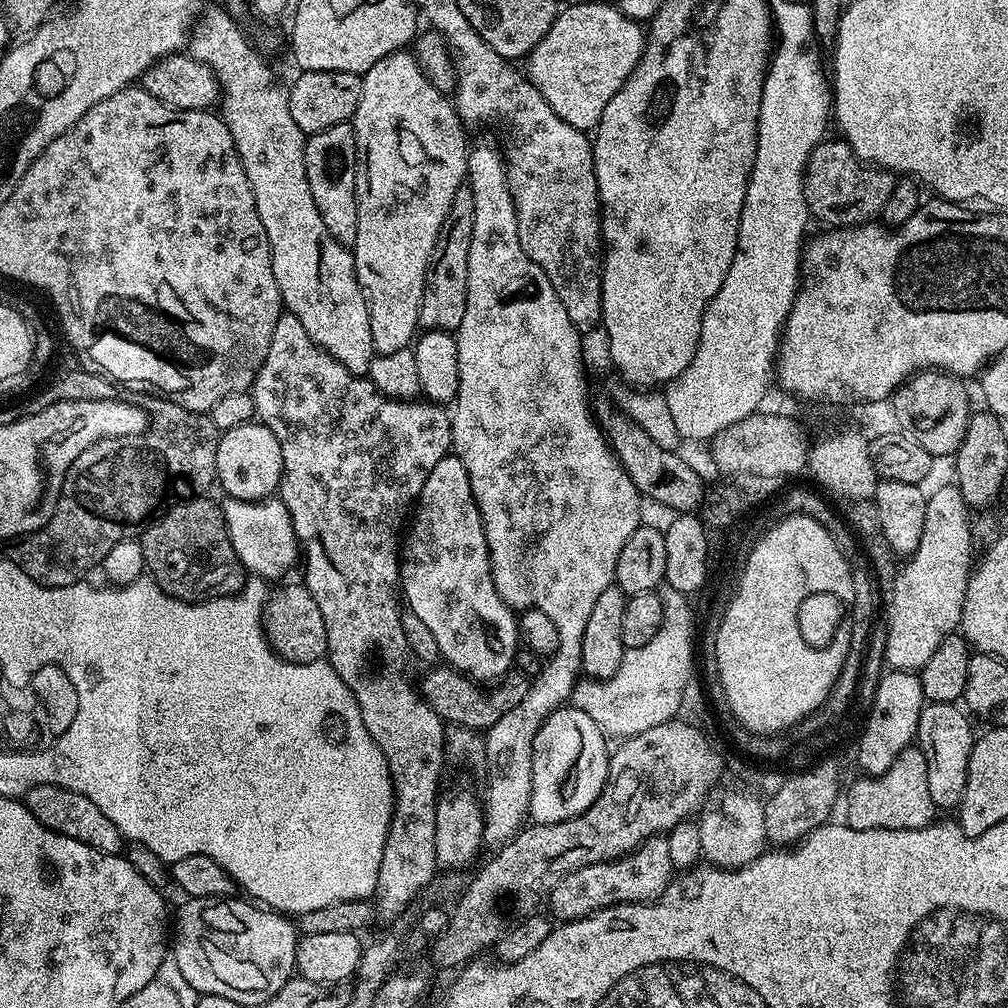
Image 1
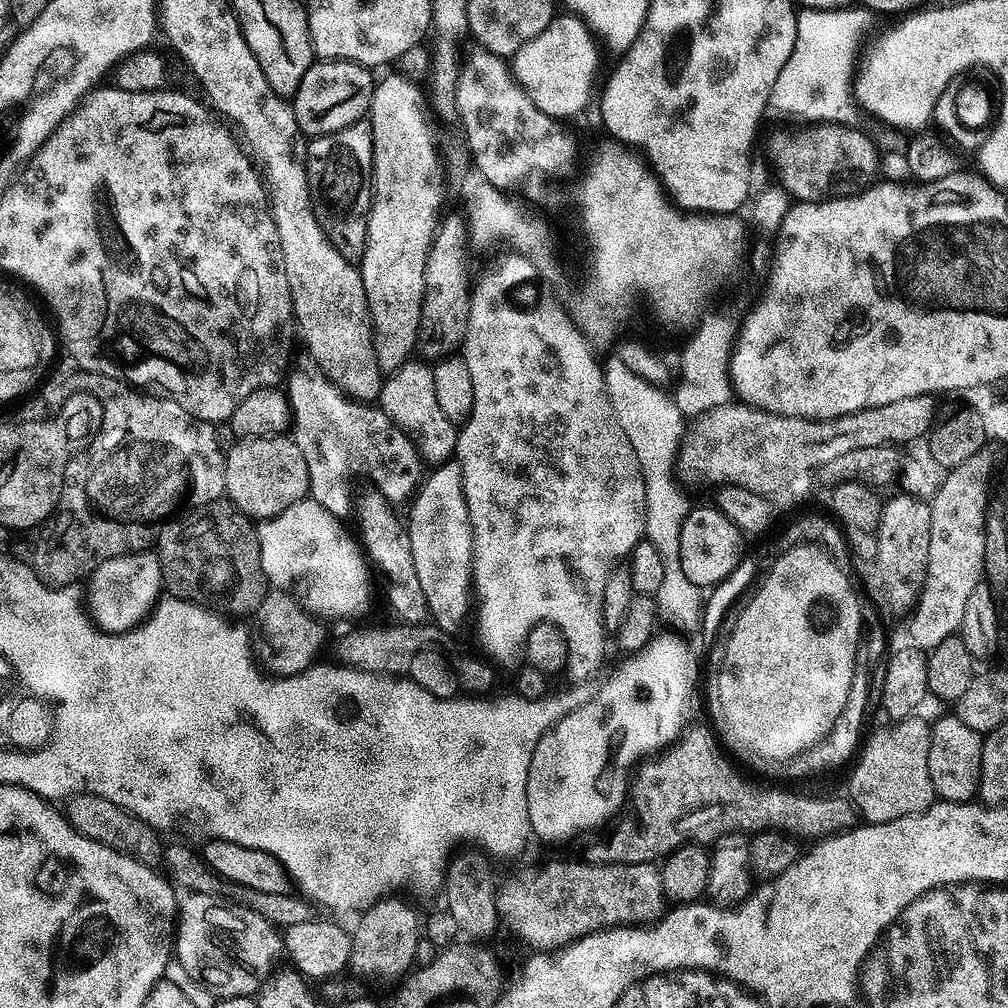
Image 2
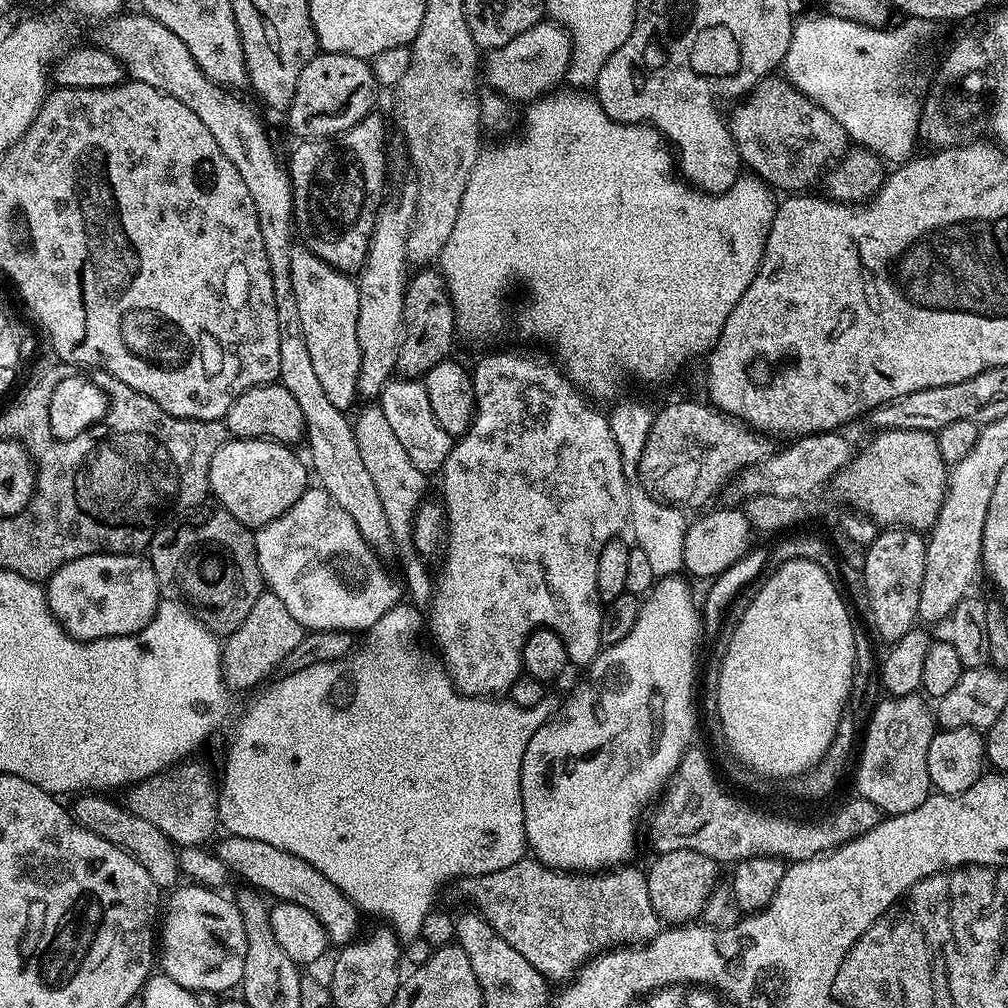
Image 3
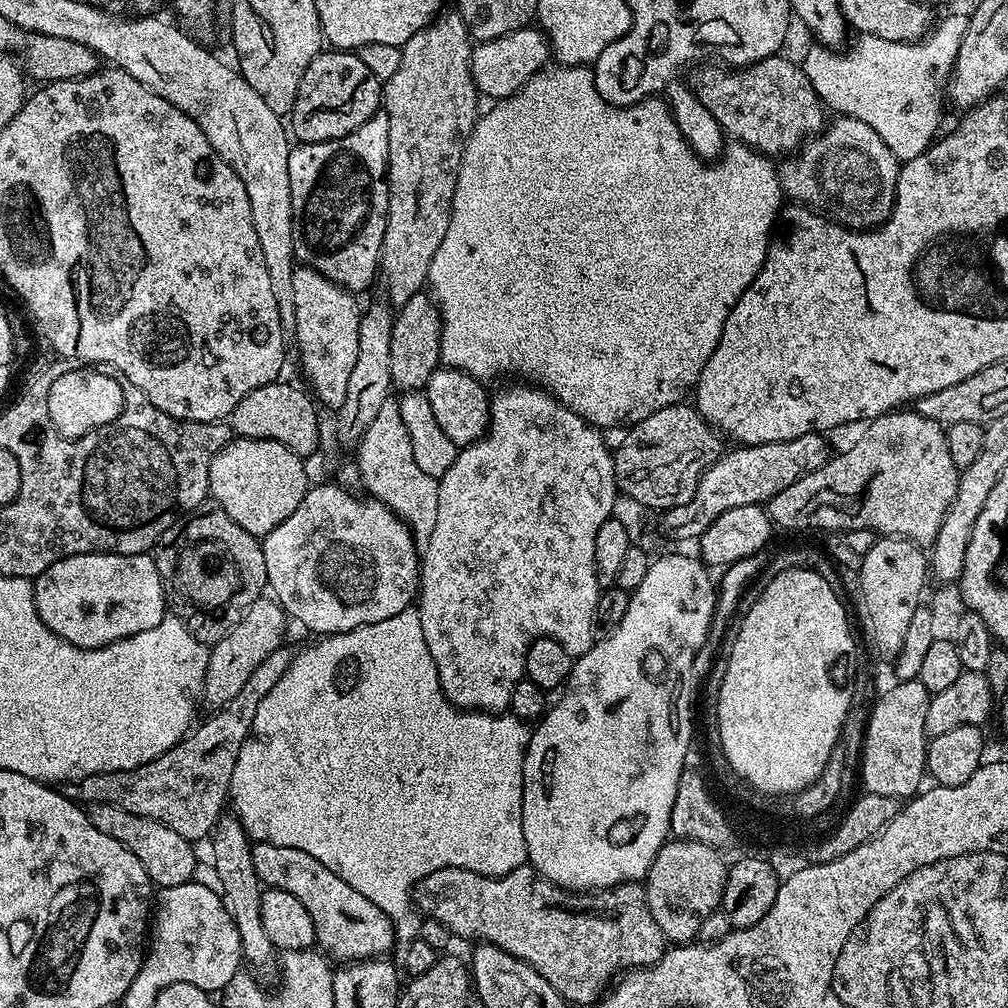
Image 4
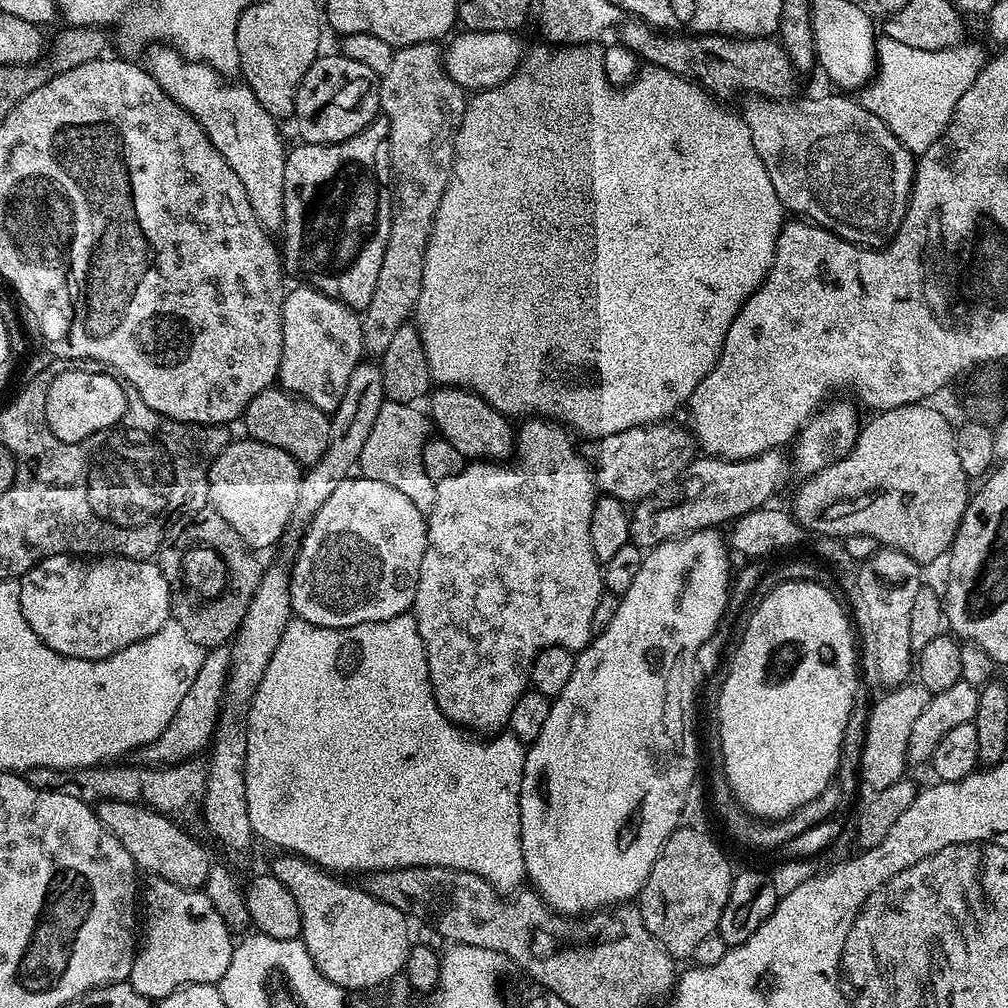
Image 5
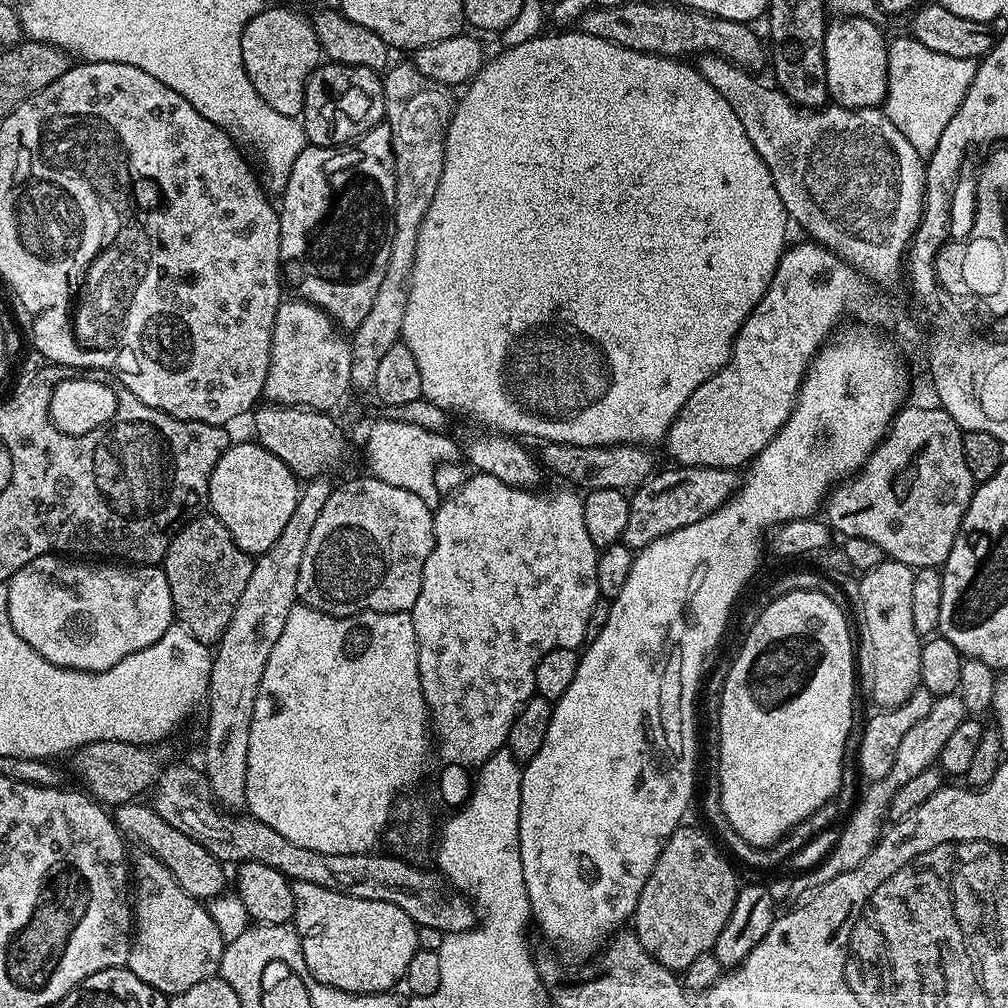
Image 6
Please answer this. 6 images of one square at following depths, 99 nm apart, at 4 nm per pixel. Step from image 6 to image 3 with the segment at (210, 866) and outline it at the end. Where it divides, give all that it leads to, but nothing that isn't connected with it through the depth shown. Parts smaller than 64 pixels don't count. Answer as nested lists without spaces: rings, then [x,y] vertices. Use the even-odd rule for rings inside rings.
[[[77,795],[73,799],[76,801],[70,804],[72,819],[86,830],[98,834],[98,838],[106,838],[106,842],[118,846],[123,852],[133,856],[145,868],[146,874],[154,878],[154,882],[161,890],[171,889],[177,883],[176,878],[181,875],[177,849],[172,841],[166,834],[162,834],[162,830],[158,830],[158,826],[146,822],[146,818],[138,818],[138,814],[128,811],[127,807],[121,805],[119,808],[114,801],[107,800],[104,796],[107,795]]]

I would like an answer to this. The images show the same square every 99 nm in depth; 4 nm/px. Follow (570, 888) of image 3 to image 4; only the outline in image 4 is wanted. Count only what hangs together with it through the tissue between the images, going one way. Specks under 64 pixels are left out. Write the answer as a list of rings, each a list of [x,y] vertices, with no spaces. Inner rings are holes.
[[[526,862],[505,876],[483,876],[465,868],[434,870],[415,881],[412,898],[415,907],[419,911],[421,908],[427,919],[442,922],[442,926],[446,926],[453,937],[461,936],[471,942],[493,944],[514,959],[529,964],[572,1006],[595,1005],[617,977],[637,968],[649,968],[651,964],[657,964],[666,951],[664,935],[650,914],[648,900],[644,896],[644,884],[640,882],[616,884],[613,888],[594,892],[569,892],[545,880]]]

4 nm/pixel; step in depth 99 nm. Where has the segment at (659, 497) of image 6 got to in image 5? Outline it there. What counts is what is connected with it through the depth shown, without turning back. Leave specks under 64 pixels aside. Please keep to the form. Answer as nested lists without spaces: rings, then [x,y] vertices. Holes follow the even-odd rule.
[[[773,450],[745,460],[697,458],[678,481],[673,500],[648,496],[630,512],[630,540],[642,549],[651,550],[667,540],[701,532],[703,528],[719,529],[720,524],[735,522],[740,516],[763,508],[784,484],[790,464],[783,451]]]

